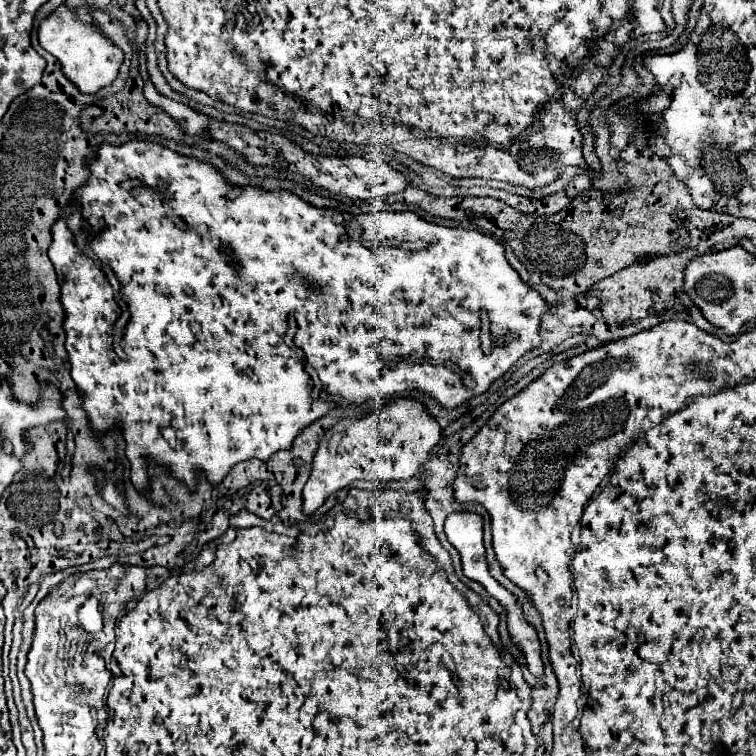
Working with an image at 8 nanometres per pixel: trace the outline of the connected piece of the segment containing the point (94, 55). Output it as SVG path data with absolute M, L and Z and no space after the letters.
M60 5L40 23L38 39L40 39L40 45L60 61L62 73L82 93L98 93L102 87L112 85L124 61L124 51L118 49L116 43L112 43L108 37L100 33L100 29L96 27L96 21L80 21L76 17L76 11L66 5Z

